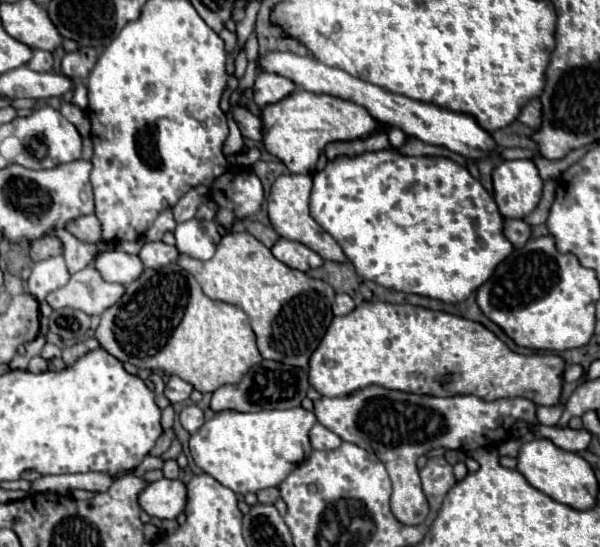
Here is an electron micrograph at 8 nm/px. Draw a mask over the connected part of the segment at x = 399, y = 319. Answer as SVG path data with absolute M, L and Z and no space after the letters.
M365 304L349 312L347 316L335 316L327 328L321 344L309 360L309 382L321 394L329 398L349 396L365 386L383 386L401 392L415 392L427 396L457 396L471 394L481 400L521 398L531 400L537 406L555 406L561 398L565 360L557 354L517 354L507 348L491 330L483 324L437 312L411 304Z

